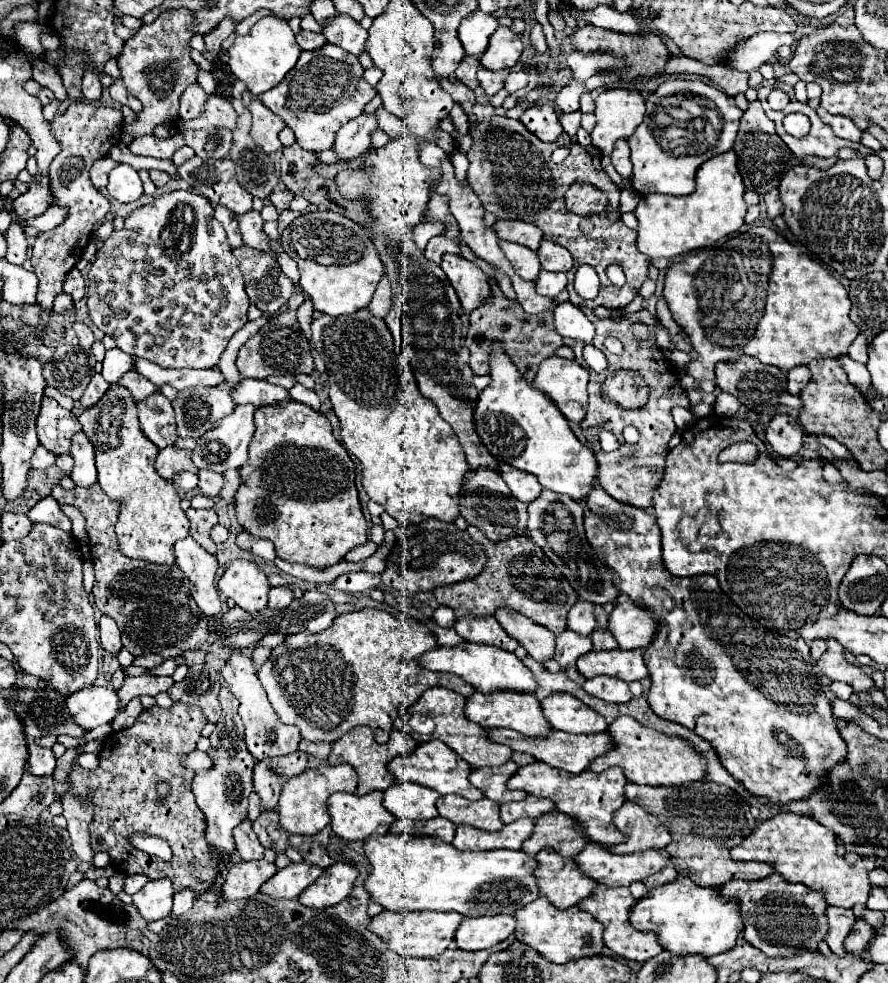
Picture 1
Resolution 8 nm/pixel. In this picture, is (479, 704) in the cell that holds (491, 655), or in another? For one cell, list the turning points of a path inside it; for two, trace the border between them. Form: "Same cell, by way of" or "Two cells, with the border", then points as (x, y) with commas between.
Two cells, with the border (476, 691), (482, 692), (486, 695), (493, 695), (495, 692), (498, 691), (513, 691), (518, 693), (525, 693), (526, 695), (535, 693)

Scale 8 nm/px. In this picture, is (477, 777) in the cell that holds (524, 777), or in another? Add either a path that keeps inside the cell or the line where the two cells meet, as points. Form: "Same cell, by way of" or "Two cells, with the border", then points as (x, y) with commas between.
Two cells, with the border (528, 795), (522, 790), (509, 790), (507, 782), (519, 768), (538, 761)

